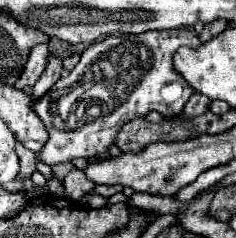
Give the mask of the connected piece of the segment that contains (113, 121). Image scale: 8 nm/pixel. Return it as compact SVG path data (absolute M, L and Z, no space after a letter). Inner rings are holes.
M167 29L145 31L141 35L113 35L87 47L73 71L55 83L65 87L49 91L33 103L35 113L41 117L49 131L49 141L39 153L33 153L21 143L16 143L21 179L31 179L37 161L55 165L75 157L91 159L99 153L107 153L117 137L117 131L127 121L145 117L149 111L159 111L161 115L177 115L179 107L181 113L193 89L181 79L181 75L173 71L173 53L183 45L195 49L199 43L201 41L195 29ZM113 51L119 55L117 63L111 61ZM131 63L141 67L133 71L135 75L131 75Z

